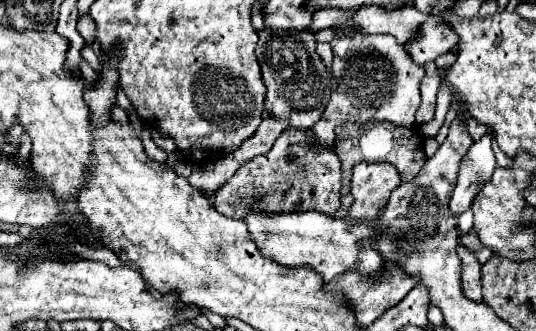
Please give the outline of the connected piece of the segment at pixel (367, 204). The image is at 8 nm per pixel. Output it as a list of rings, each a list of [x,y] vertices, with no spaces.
[[[360,162],[352,172],[352,190],[354,204],[348,214],[352,220],[376,220],[382,208],[388,204],[388,198],[394,188],[402,184],[398,170],[392,164],[384,162]]]

